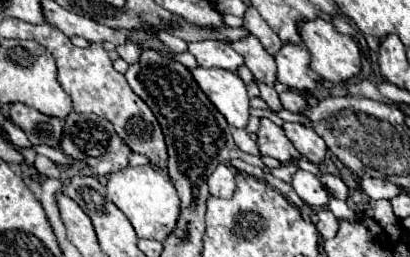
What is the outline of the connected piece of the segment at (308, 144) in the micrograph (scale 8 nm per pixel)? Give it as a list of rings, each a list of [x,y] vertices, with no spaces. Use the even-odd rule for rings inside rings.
[[[285,123],[283,125],[285,135],[291,139],[291,143],[295,145],[295,149],[307,157],[311,163],[319,165],[325,155],[327,155],[327,145],[325,141],[315,133],[315,129],[299,125],[299,123]]]

